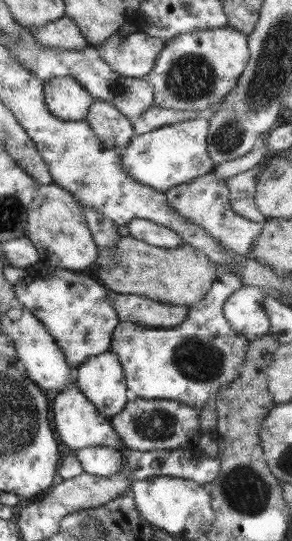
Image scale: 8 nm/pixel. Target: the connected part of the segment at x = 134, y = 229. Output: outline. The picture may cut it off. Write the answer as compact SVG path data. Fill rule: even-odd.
M146 219L131 220L127 227L131 236L148 243L150 246L171 249L184 243L184 239L172 229Z

